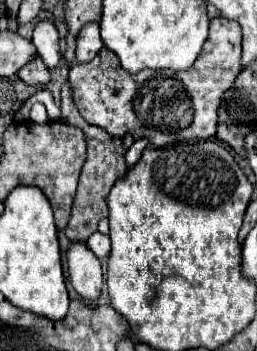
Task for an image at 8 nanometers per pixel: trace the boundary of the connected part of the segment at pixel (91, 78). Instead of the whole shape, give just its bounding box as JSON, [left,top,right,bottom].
[69,18,241,146]

